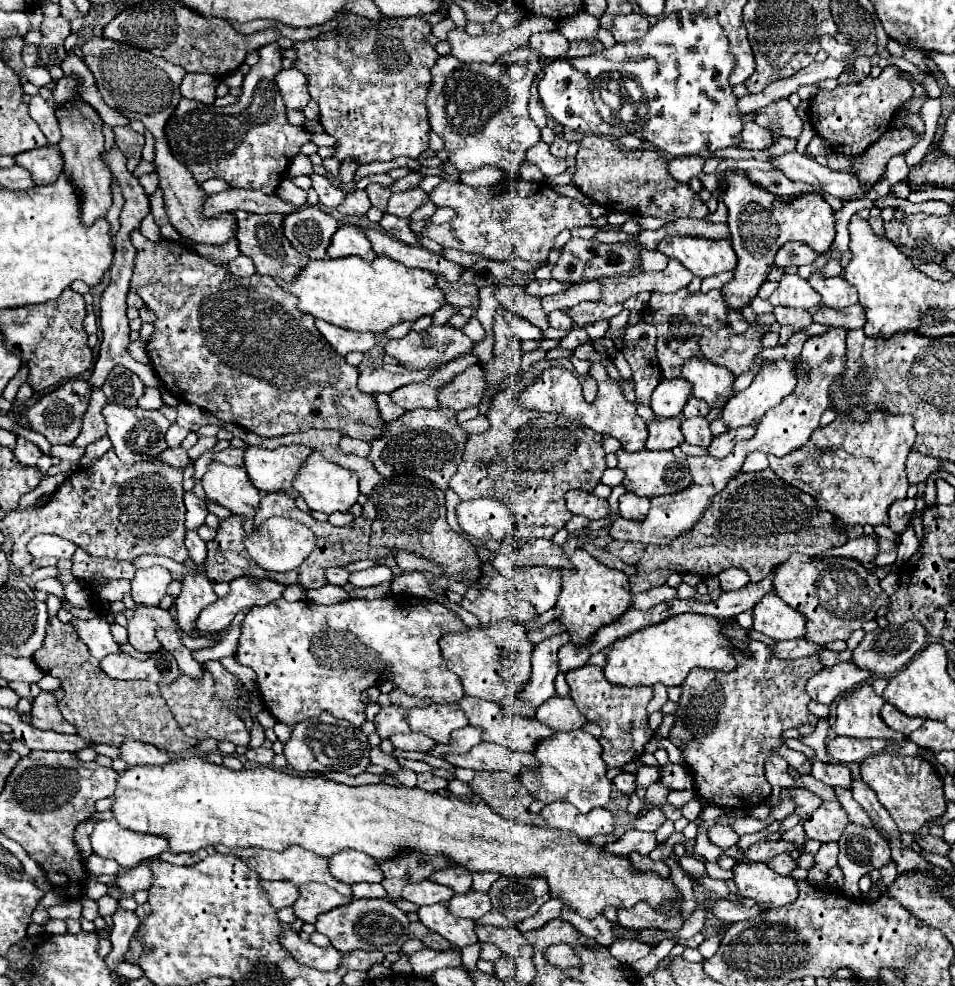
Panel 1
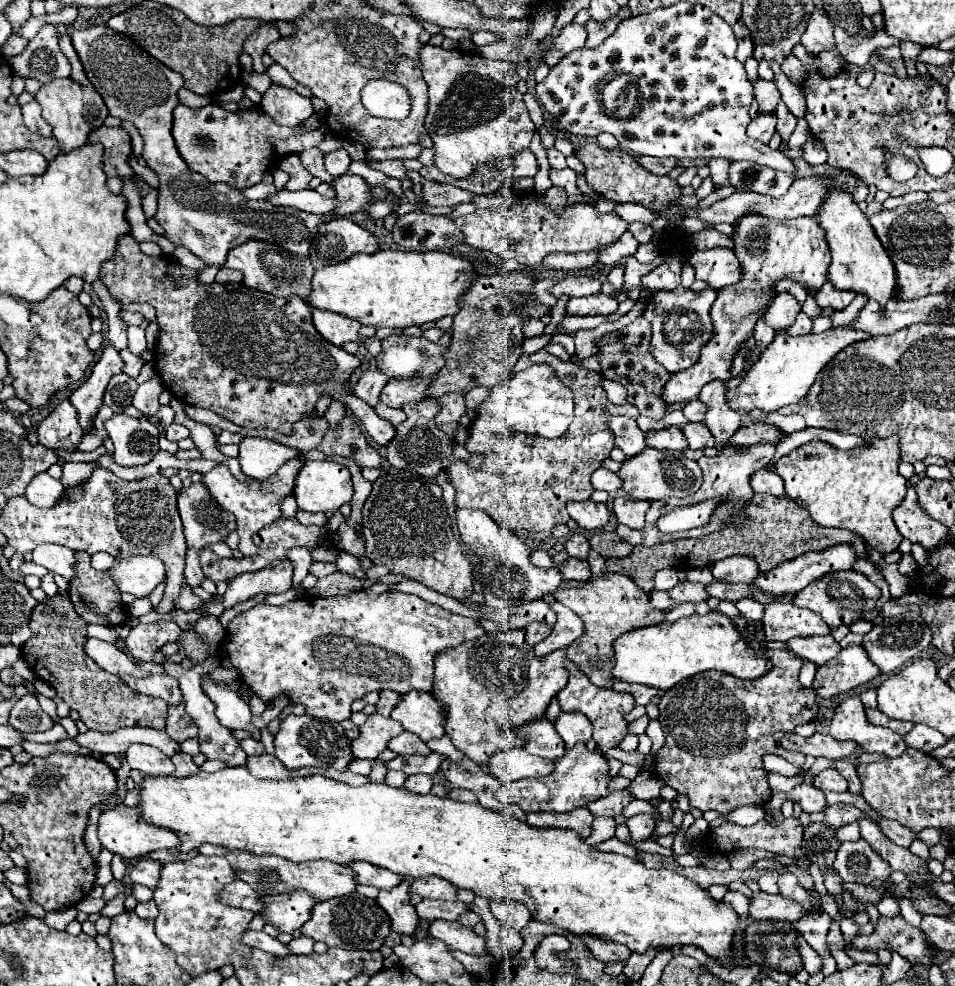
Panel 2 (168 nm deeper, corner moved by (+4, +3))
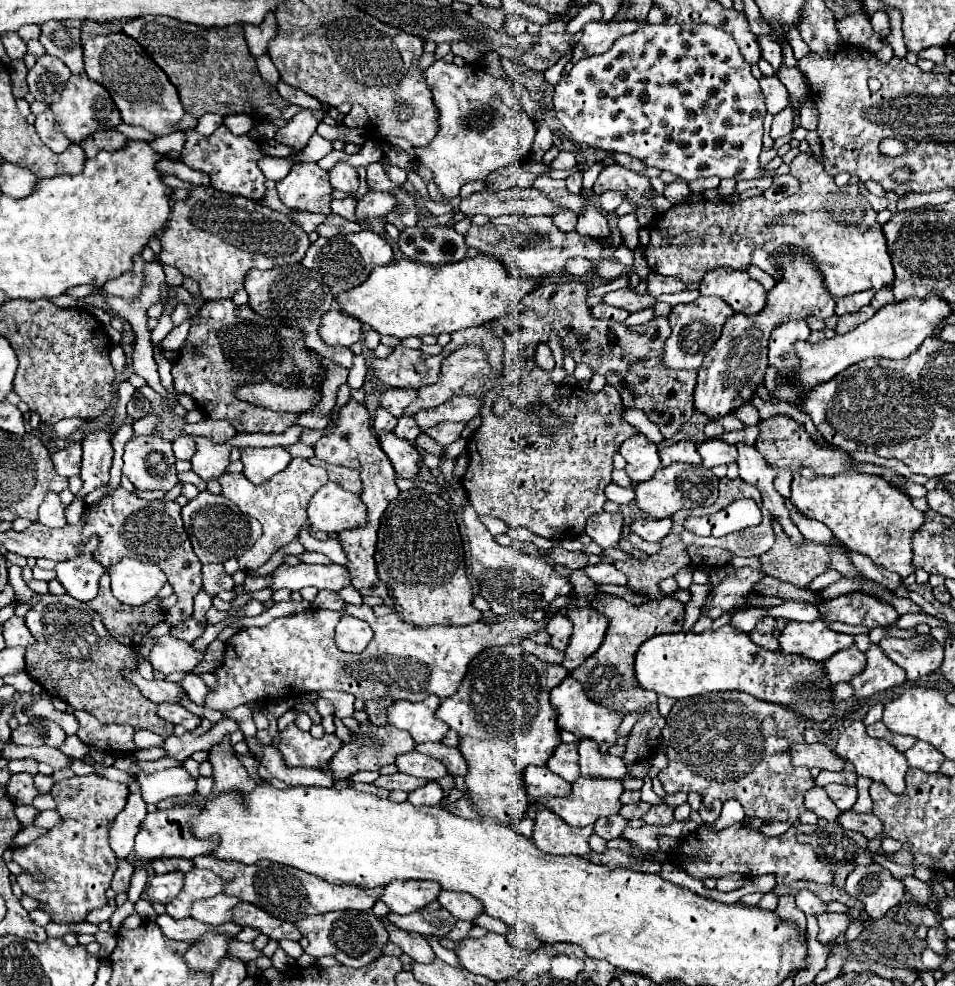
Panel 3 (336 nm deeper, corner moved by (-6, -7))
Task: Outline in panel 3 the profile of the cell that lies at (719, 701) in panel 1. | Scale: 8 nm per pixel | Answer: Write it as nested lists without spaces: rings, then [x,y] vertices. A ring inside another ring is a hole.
[[[724,691],[710,693],[698,697],[678,699],[666,717],[666,725],[662,731],[662,739],[666,743],[668,767],[658,773],[666,793],[698,793],[702,795],[700,817],[706,825],[714,823],[720,817],[722,803],[728,799],[736,799],[742,803],[746,817],[758,817],[764,823],[770,821],[790,821],[794,823],[804,807],[804,793],[814,787],[814,779],[808,769],[792,767],[790,763],[790,745],[796,741],[804,741],[802,733],[806,727],[812,727],[810,721],[798,719],[794,711],[782,705],[766,703],[754,699],[752,695],[740,691]]]

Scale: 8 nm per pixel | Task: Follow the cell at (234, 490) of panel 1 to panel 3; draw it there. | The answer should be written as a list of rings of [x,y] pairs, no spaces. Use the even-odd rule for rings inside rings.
[[[294,457],[292,463],[284,471],[280,471],[278,475],[274,475],[270,481],[266,481],[262,485],[250,483],[240,473],[238,475],[236,473],[224,473],[218,477],[218,481],[222,485],[222,495],[226,499],[234,501],[240,507],[240,511],[256,517],[262,523],[264,533],[258,539],[258,543],[254,543],[254,547],[250,551],[246,551],[242,557],[238,557],[242,571],[254,571],[260,565],[264,565],[280,547],[288,545],[292,539],[298,537],[298,531],[302,529],[302,525],[308,519],[306,509],[308,509],[310,499],[318,489],[328,483],[328,475],[326,475],[324,467],[312,467],[306,459]]]

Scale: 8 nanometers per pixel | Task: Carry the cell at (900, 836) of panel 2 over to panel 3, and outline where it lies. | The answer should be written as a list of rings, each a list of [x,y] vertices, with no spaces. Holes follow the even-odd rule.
[[[854,811],[840,813],[838,823],[850,831],[864,833],[864,837],[868,839],[874,839],[882,831],[882,823],[874,813],[854,813]]]

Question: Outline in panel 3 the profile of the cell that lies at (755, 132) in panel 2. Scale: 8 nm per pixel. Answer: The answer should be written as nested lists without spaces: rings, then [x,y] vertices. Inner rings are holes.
[[[790,105],[786,109],[782,109],[780,113],[776,113],[774,115],[772,129],[770,129],[770,137],[772,139],[778,139],[778,137],[790,133],[792,131],[792,117],[794,117],[794,113],[792,113],[792,107]]]

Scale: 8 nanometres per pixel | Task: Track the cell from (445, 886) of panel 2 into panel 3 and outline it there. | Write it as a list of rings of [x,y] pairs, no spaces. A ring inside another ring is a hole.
[[[440,891],[438,901],[444,909],[448,909],[456,919],[462,921],[474,921],[478,915],[482,915],[482,903],[478,903],[468,893],[454,893],[454,891]]]

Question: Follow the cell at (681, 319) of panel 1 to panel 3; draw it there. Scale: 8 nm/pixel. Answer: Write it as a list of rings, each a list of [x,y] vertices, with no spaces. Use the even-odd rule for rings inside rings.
[[[698,297],[694,303],[676,305],[670,313],[670,325],[672,335],[666,341],[664,347],[664,365],[668,369],[700,369],[702,359],[706,351],[718,341],[718,335],[722,335],[722,327],[728,317],[734,315],[734,309],[728,307],[718,297]]]

